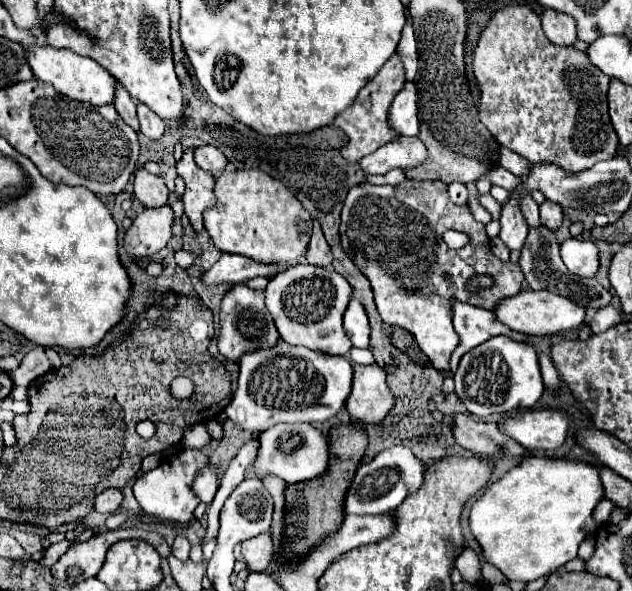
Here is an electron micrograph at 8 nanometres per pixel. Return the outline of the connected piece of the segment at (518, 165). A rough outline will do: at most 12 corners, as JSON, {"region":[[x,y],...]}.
{"region":[[500,151],[500,165],[514,175],[524,175],[530,161],[512,153]]}

